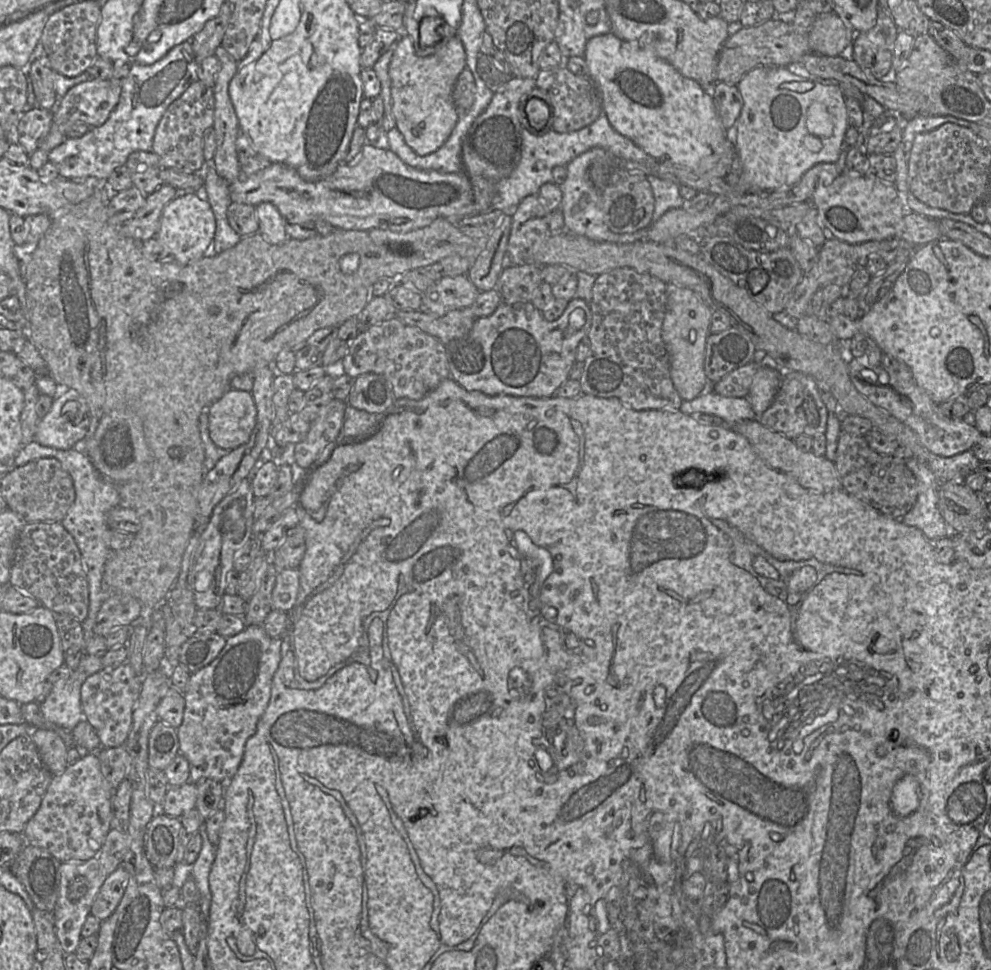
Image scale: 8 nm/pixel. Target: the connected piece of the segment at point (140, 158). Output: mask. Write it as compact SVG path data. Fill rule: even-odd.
M135 151L129 155L125 165L133 185L146 196L164 184L160 173L166 168L162 167L160 158L154 152Z

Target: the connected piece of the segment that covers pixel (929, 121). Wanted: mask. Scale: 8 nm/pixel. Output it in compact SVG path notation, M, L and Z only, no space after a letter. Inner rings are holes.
M918 114L903 122L902 146L909 168L910 151L915 136L919 133L932 131L945 123L954 123L962 127L970 128L970 122L953 116L929 116Z

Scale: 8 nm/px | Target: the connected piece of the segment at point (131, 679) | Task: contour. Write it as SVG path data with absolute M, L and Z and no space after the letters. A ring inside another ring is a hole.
M124 662L115 667L102 668L85 677L80 690L81 708L84 719L98 735L101 748L124 746L140 695L142 676L135 673L130 664Z

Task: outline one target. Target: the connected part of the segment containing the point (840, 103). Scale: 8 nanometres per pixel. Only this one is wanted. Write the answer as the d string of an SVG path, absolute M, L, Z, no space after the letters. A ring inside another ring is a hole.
M756 67L752 70L750 70L738 83L737 88L739 90L739 93L741 94L743 105L741 109L740 116L737 120L737 135L735 139L735 147L738 153L738 156L741 161L742 165L742 175L740 177L739 183L734 188L734 190L727 194L720 194L720 195L714 195L714 200L712 204L706 206L703 210L698 211L696 213L689 213L686 210L684 210L682 207L680 208L673 208L668 211L666 211L656 222L652 223L647 228L647 239L653 242L657 243L664 243L666 241L672 241L675 237L679 235L688 235L689 232L696 230L700 226L709 226L712 224L715 219L728 212L731 208L731 201L735 199L740 199L742 196L744 196L747 193L759 193L759 192L774 192L778 190L787 190L794 186L796 183L798 183L802 177L802 175L808 171L810 168L815 166L819 163L835 163L840 158L841 152L844 148L844 138L846 131L849 127L848 124L848 115L847 115L847 109L845 105L845 96L838 84L821 84L818 82L813 82L814 86L811 90L805 92L805 93L798 93L795 91L788 90L786 88L782 87L783 82L802 82L804 79L801 76L795 75L791 73L786 67ZM807 133L818 137L822 140L823 147L818 153L813 153L809 151L805 145L804 145L804 139Z

